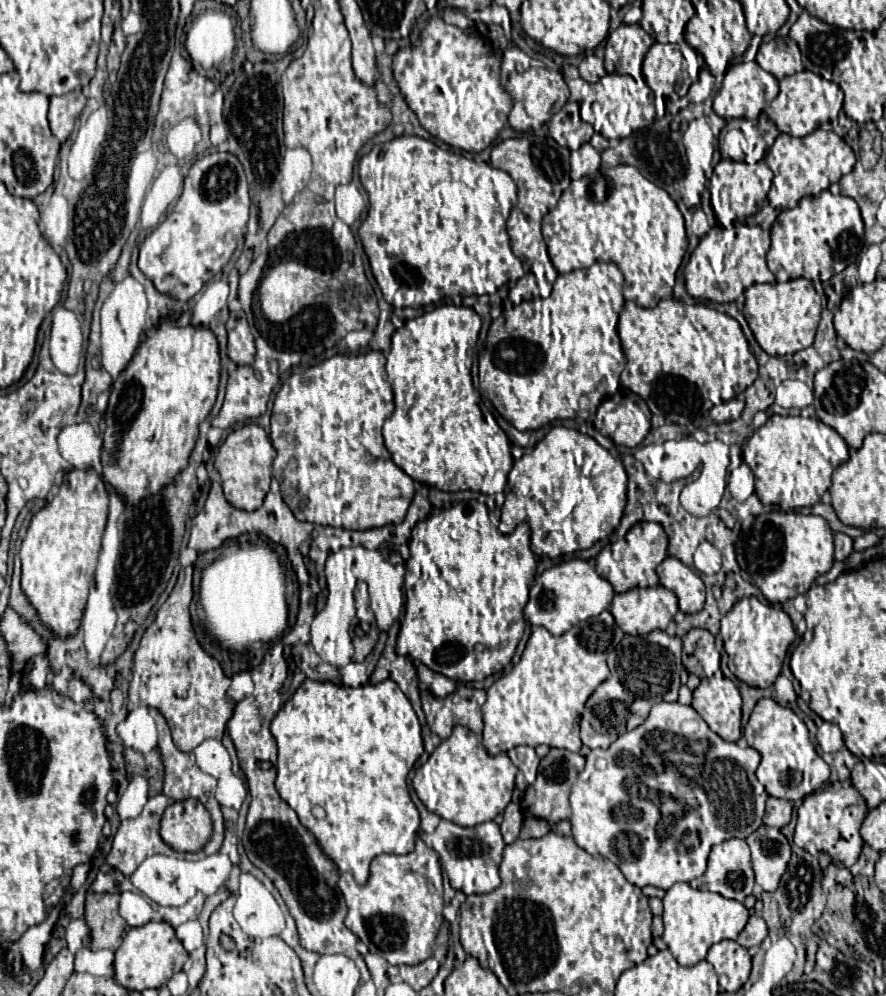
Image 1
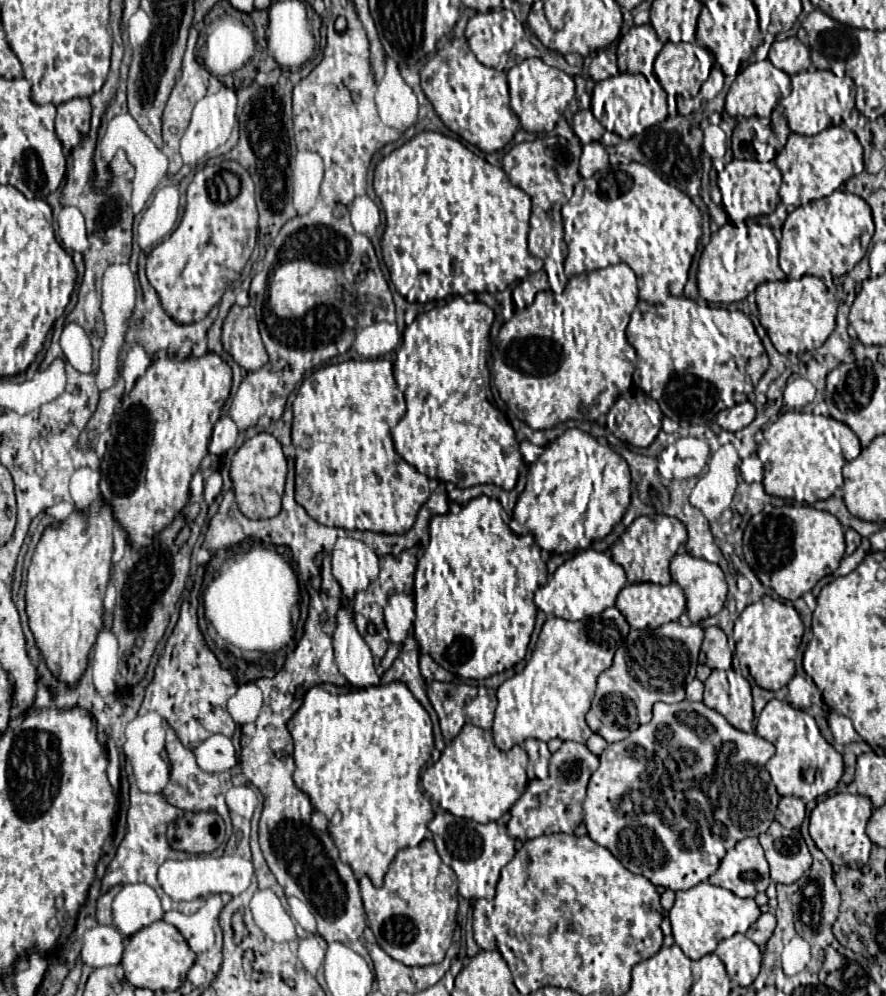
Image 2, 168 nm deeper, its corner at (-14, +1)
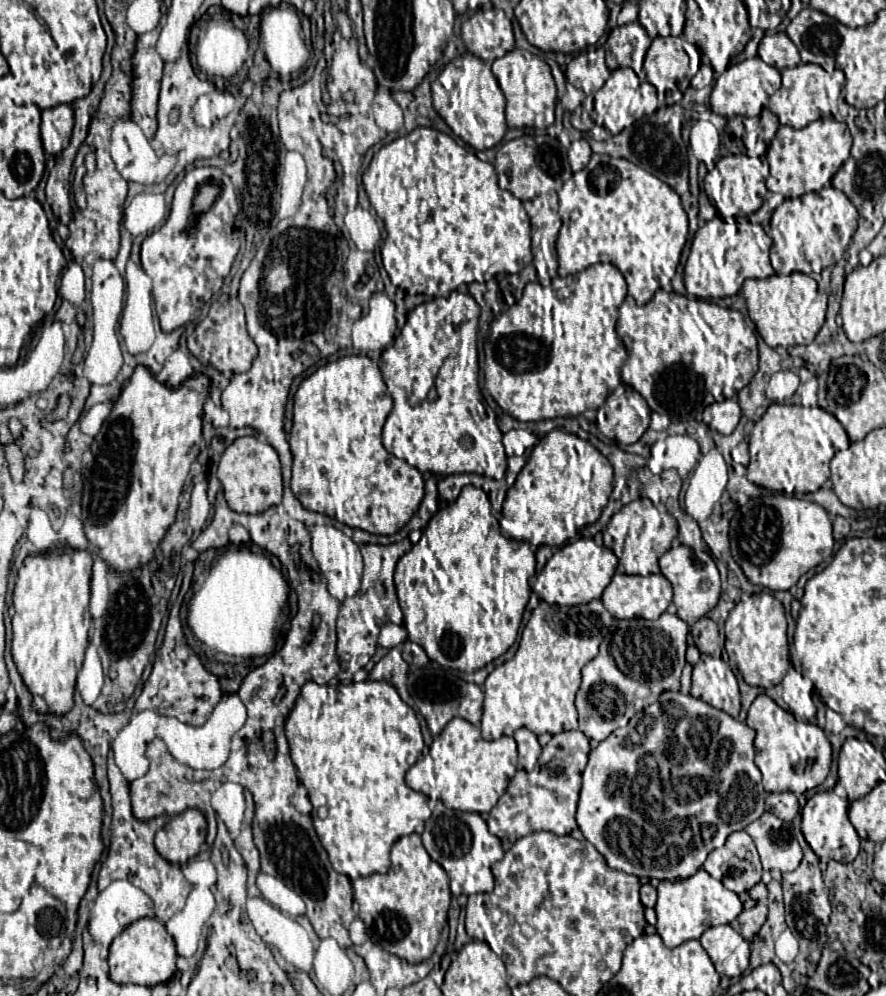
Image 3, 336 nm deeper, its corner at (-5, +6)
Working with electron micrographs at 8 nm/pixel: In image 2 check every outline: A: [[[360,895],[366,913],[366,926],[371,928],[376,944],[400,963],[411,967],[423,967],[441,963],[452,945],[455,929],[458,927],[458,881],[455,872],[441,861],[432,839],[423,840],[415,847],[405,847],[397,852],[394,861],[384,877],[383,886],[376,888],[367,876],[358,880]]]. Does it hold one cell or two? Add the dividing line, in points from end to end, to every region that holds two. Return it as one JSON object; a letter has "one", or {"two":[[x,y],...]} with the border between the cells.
{"A":"one"}

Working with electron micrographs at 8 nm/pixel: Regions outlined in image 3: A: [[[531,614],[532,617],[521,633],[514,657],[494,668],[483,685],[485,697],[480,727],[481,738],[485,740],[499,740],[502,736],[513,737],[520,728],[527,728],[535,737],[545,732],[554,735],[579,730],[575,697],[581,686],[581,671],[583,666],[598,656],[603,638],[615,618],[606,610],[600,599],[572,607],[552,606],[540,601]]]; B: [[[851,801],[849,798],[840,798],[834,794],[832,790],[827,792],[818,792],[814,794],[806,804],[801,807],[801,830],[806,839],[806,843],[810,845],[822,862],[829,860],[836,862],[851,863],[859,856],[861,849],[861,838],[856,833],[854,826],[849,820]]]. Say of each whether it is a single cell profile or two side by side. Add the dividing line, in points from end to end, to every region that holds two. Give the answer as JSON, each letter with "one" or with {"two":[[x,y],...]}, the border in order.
{"A":"one","B":"one"}

